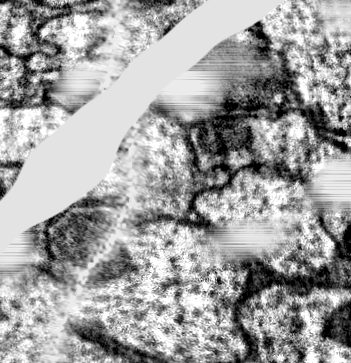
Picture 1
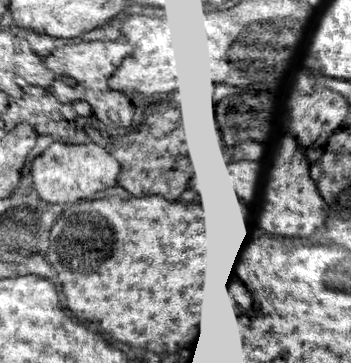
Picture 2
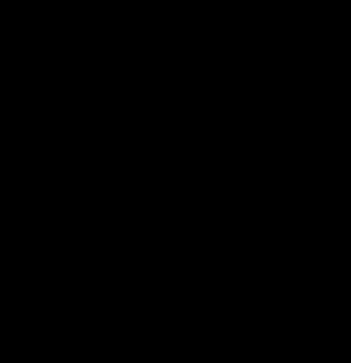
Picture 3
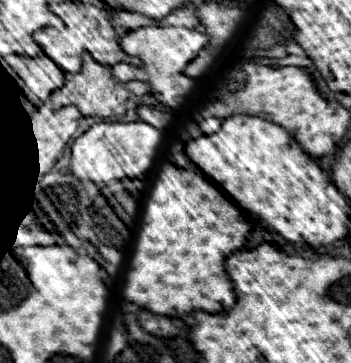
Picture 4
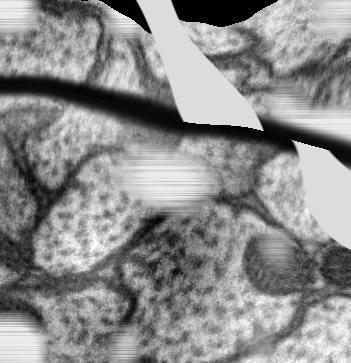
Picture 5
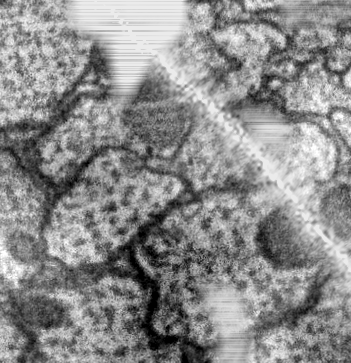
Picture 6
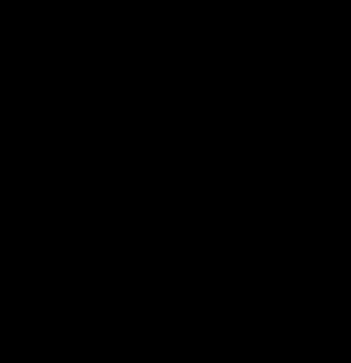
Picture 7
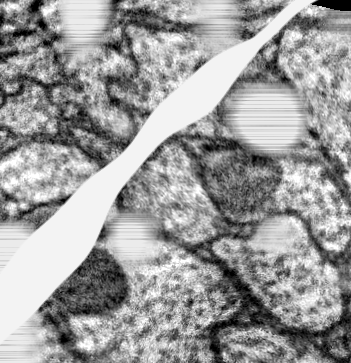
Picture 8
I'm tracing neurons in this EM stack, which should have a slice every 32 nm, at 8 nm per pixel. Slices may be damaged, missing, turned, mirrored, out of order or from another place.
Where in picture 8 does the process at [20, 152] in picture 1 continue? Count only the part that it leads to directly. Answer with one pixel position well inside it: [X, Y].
[39, 170]

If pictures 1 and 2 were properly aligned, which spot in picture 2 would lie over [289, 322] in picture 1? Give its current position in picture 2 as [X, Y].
[286, 275]

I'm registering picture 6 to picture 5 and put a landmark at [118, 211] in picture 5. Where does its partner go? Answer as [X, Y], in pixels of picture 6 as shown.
[123, 204]

